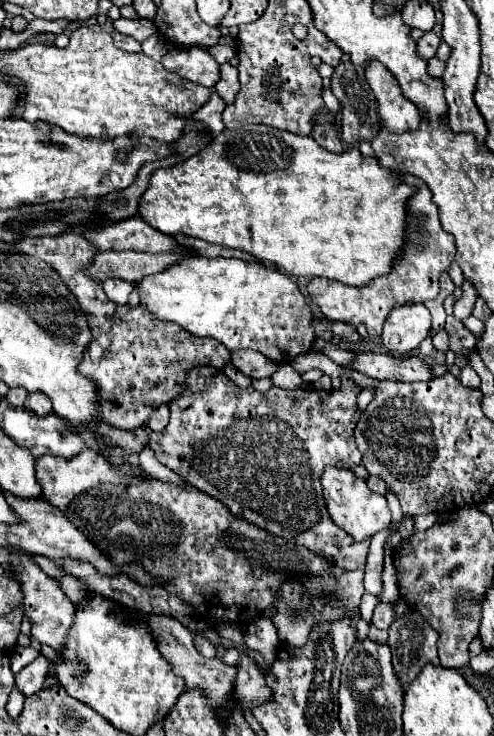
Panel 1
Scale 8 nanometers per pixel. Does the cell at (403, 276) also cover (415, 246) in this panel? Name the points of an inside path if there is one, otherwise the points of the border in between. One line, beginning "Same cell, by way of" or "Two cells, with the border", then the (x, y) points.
Same cell, by way of (403, 274)

